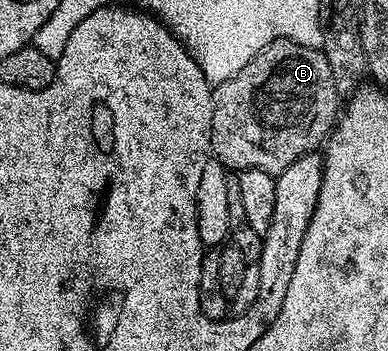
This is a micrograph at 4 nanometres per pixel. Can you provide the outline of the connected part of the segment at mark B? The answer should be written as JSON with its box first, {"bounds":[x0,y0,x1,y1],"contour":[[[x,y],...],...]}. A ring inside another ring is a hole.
{"bounds":[211,40,338,177],"contour":[[[276,40],[234,78],[213,87],[211,155],[225,169],[257,168],[277,177],[290,162],[315,153],[327,141],[338,119],[336,99],[334,74],[321,49]]]}

